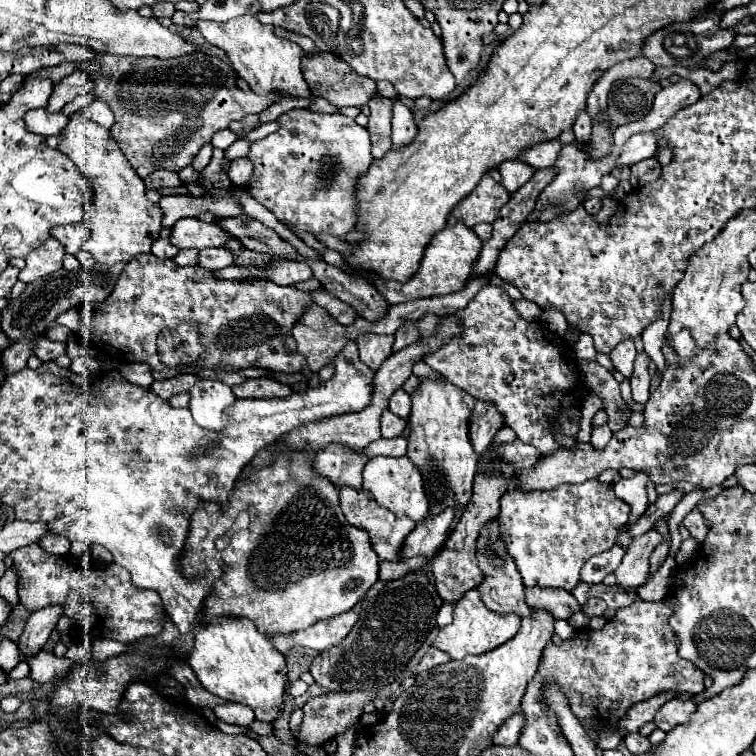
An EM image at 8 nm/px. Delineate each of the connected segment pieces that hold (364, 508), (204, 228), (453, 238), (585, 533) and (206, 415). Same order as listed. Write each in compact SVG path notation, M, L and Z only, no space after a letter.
M343 487L339 491L339 499L341 499L341 509L347 517L347 521L363 531L367 531L369 539L371 539L371 547L373 551L379 555L379 559L383 561L403 561L403 543L405 537L415 529L415 521L407 519L407 517L397 517L395 513L391 513L389 509L379 507L373 497L363 491L363 489L351 489L351 487Z
M179 219L171 229L171 243L179 249L207 249L223 247L231 235L217 223L203 223L199 219Z
M457 223L457 225L449 225L449 227L441 229L439 233L435 233L431 237L429 245L425 247L421 265L419 265L419 269L415 271L415 275L409 281L405 281L405 283L389 281L389 279L377 277L375 273L367 273L365 279L371 281L375 285L375 289L379 289L381 297L389 305L397 305L397 303L411 301L411 299L421 299L421 297L447 295L447 293L463 289L465 281L471 275L471 267L473 267L479 251L481 251L481 239L475 235L475 231L465 227L463 223Z
M597 479L585 481L581 485L559 485L551 491L507 491L501 497L501 511L499 511L499 523L501 523L501 535L505 537L507 551L515 559L517 569L523 577L523 583L527 587L559 587L565 591L573 591L577 587L579 571L583 563L607 549L611 549L617 541L617 529L627 523L629 517L629 505L615 497L613 487L609 483L601 483Z
M201 379L189 391L189 411L199 427L209 431L223 431L227 427L227 409L235 403L235 395L229 385L221 381Z

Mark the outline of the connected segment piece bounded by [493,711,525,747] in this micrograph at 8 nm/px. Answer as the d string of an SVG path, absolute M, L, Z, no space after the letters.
M521 711L515 713L515 715L511 715L511 717L499 727L499 731L495 733L493 743L495 743L495 745L505 745L505 747L515 745L515 743L519 741L519 733L521 733L523 725L525 725L525 717L523 717Z

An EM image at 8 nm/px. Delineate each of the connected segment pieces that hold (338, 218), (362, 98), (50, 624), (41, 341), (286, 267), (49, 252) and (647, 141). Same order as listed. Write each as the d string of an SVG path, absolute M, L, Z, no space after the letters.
M291 109L289 113L283 113L279 119L279 129L271 135L267 135L265 139L261 141L255 141L251 143L251 149L249 149L249 159L253 163L253 177L251 177L251 183L247 185L247 191L253 195L253 199L257 199L261 205L265 205L283 225L291 227L291 229L297 229L297 231L305 231L305 233L313 233L313 235L319 235L319 233L329 233L329 235L335 235L339 239L345 237L347 231L351 231L357 223L357 185L359 185L359 177L363 173L367 173L369 165L373 163L373 155L371 155L371 141L369 141L369 133L365 127L359 127L353 119L349 117L343 117L341 113L319 113L319 111L311 111L311 109Z
M305 53L303 57L303 77L309 85L311 95L315 97L323 97L329 103L333 103L335 107L365 107L373 97L379 95L377 85L373 79L369 77L361 77L357 75L343 59L335 57L333 53Z
M49 605L31 613L25 623L23 635L19 637L21 655L33 655L41 651L61 615L63 615L63 605Z
M45 335L39 336L34 343L33 355L39 357L41 361L53 361L63 353L65 353L65 343L51 341Z
M279 261L267 267L267 273L263 273L263 277L275 281L277 285L295 285L311 279L313 271L303 261Z
M49 237L43 245L33 249L25 257L27 265L21 269L19 279L25 283L31 283L35 279L51 275L63 267L63 257L65 257L63 245L55 237Z
M637 133L629 137L629 141L623 145L619 157L615 159L617 167L631 167L643 159L649 159L657 153L657 143L655 143L653 133Z

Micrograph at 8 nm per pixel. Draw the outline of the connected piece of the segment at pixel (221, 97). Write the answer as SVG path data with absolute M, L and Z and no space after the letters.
M203 49L173 59L157 59L157 57L135 59L135 57L115 57L107 53L95 53L95 61L89 61L87 65L55 65L55 69L43 69L43 73L33 73L29 79L43 77L49 79L53 85L57 85L61 83L61 79L65 79L77 69L83 69L91 77L93 95L105 101L115 113L115 125L111 127L111 137L115 139L121 153L127 157L129 165L137 171L141 179L145 179L149 173L157 169L181 171L183 167L191 165L193 157L199 153L199 149L205 143L211 143L213 133L227 129L231 121L241 121L249 113L265 111L267 107L271 107L283 97L281 93L257 95L253 91L241 91L235 83L237 75L233 67L221 57L215 57Z

